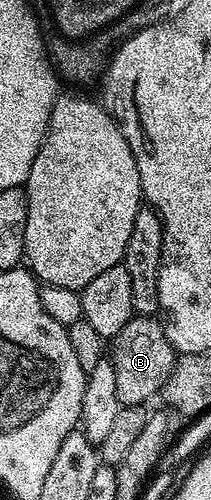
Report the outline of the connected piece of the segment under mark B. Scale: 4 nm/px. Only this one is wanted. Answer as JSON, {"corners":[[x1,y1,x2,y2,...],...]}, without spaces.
{"corners":[[136,315,110,341,109,358,113,362,113,374,117,374,117,398,122,407,128,408,146,405,146,400,151,400,154,396,156,399,162,393,163,383,167,381,169,374,175,368,177,353,158,319]]}

